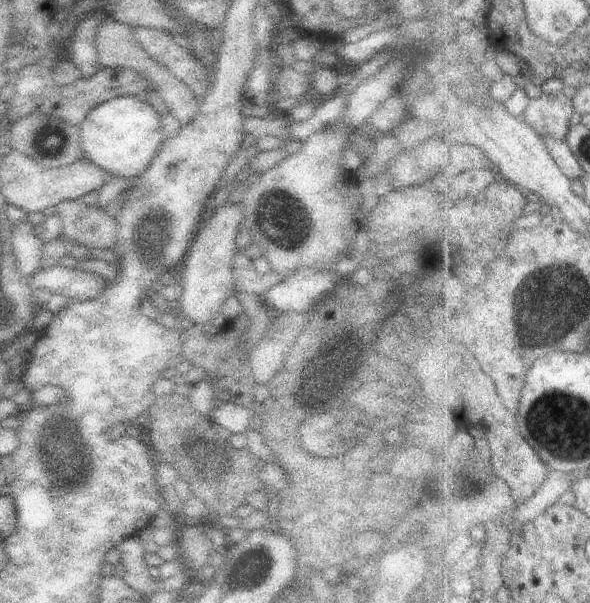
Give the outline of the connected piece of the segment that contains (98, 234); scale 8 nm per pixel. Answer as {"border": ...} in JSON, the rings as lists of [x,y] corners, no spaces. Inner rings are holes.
{"border":[[[81,198],[60,202],[57,214],[63,223],[63,237],[89,248],[113,250],[118,245],[117,219],[98,206],[87,206]]]}

